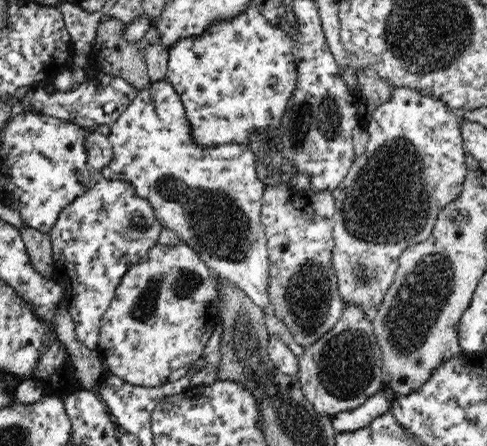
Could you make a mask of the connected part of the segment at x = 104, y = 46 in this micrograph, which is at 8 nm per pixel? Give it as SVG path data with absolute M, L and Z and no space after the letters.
M109 17L107 21L99 21L97 24L94 43L87 53L88 67L97 73L120 77L138 91L151 83L145 60L146 48L160 41L160 32L154 25L148 31L144 31L142 37L136 41L129 41L125 38L125 24L116 18Z

